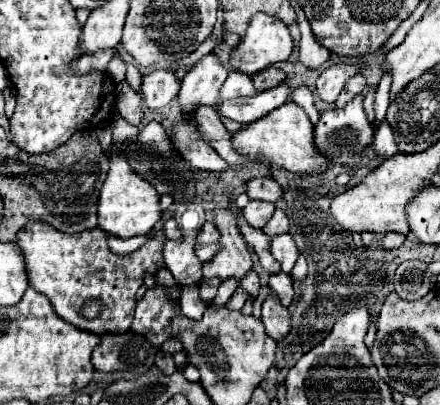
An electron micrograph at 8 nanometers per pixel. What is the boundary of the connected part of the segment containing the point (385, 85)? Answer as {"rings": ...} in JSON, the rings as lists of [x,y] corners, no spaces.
{"rings":[[[383,74],[377,94],[375,94],[375,128],[379,126],[379,120],[385,118],[385,110],[389,106],[389,92],[391,92],[391,74]]]}

